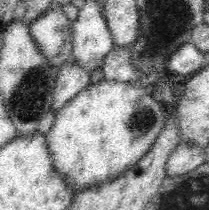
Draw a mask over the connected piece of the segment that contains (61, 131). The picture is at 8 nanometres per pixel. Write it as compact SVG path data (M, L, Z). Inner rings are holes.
M102 78L98 82L88 82L76 96L72 96L60 110L50 130L45 134L48 138L47 149L51 154L52 166L73 186L76 193L82 188L108 182L122 174L128 166L136 164L156 141L160 130L164 128L165 107L145 91L145 87L135 84L136 81L120 82Z

